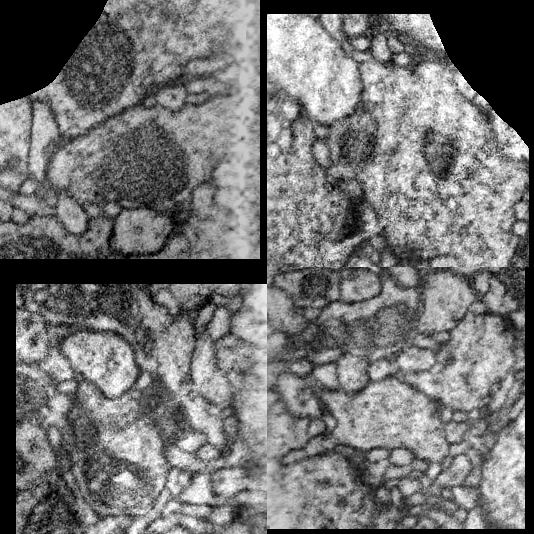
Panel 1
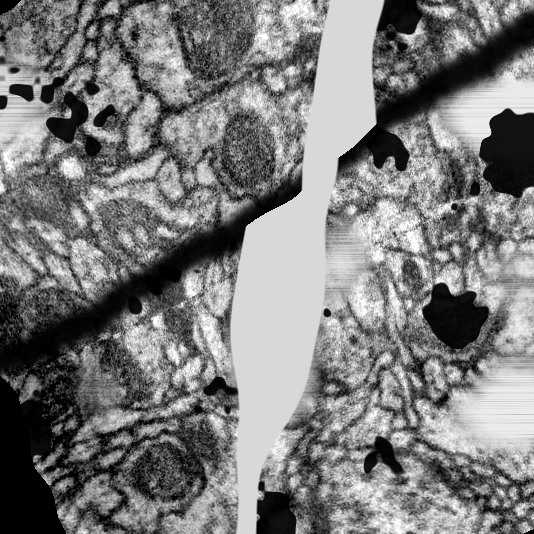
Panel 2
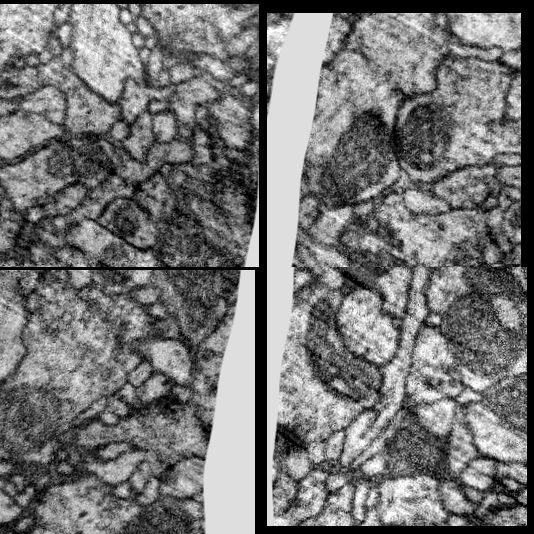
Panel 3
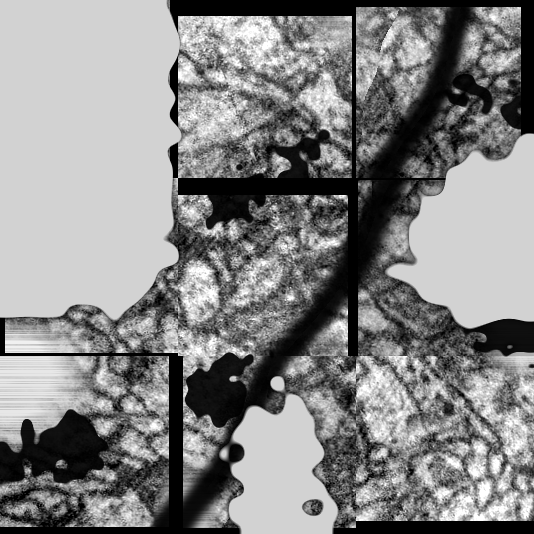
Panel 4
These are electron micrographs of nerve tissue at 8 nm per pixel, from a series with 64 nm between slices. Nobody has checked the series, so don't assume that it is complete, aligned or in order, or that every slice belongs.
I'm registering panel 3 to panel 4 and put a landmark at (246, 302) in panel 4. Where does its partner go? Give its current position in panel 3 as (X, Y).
(178, 315)

